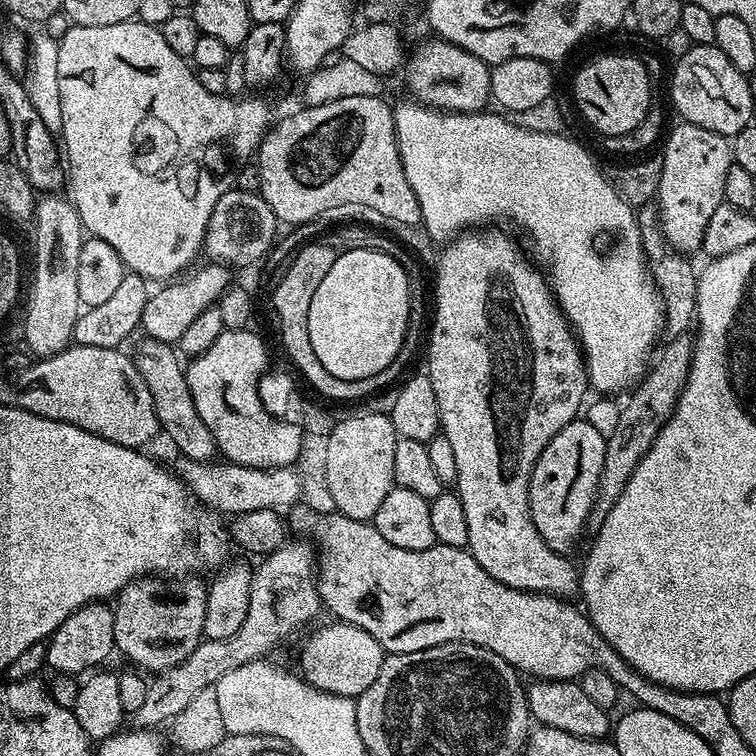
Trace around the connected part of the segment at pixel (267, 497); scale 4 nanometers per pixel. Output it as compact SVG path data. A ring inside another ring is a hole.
M180 456L174 464L174 471L191 489L192 495L202 504L217 513L229 512L235 518L250 510L288 510L297 503L300 496L300 476L295 467L286 468L251 468L231 462L194 462ZM296 500L296 501L295 501ZM285 508L285 509L284 509Z

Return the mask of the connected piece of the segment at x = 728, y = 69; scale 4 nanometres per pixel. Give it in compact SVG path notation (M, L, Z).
M693 44L675 64L676 69L672 72L672 104L681 121L714 130L729 138L753 123L754 97L750 94L748 76L737 70L734 62L730 62L730 58L726 58L726 54L722 54L715 44Z

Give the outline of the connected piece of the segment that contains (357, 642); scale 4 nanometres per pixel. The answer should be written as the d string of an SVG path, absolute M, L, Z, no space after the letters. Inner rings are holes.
M331 622L325 628L320 628L304 644L304 649L300 652L299 675L307 684L313 684L318 690L338 694L339 696L358 697L365 692L378 678L378 670L382 670L382 662L385 658L385 650L382 645L374 639L366 630L362 630L353 624L343 622Z

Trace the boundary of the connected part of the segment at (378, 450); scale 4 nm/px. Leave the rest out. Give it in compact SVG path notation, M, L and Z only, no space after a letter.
M361 410L357 416L341 419L326 438L324 448L324 484L328 487L328 496L332 499L331 507L342 516L355 520L371 521L376 515L378 506L386 499L386 494L394 487L394 446L397 434L392 425L391 415L383 416L367 410Z

